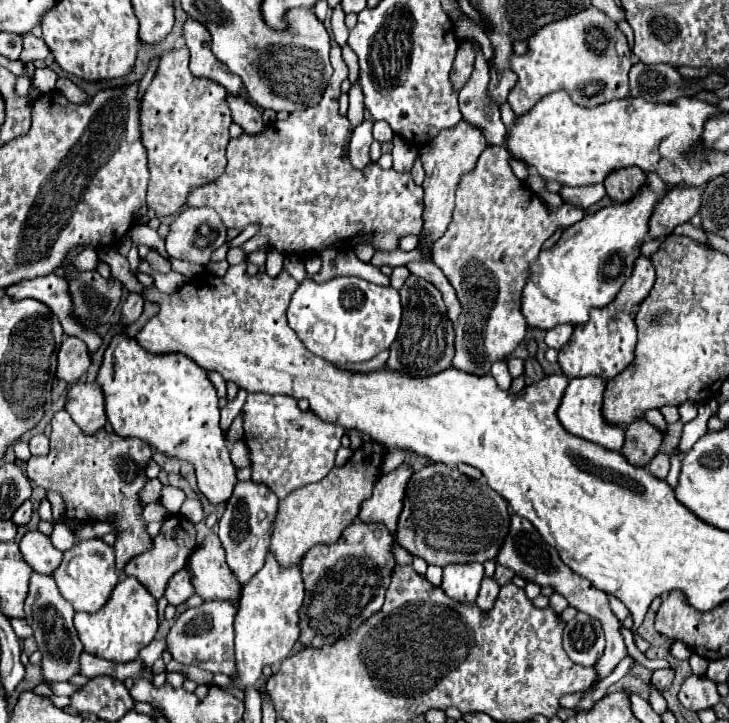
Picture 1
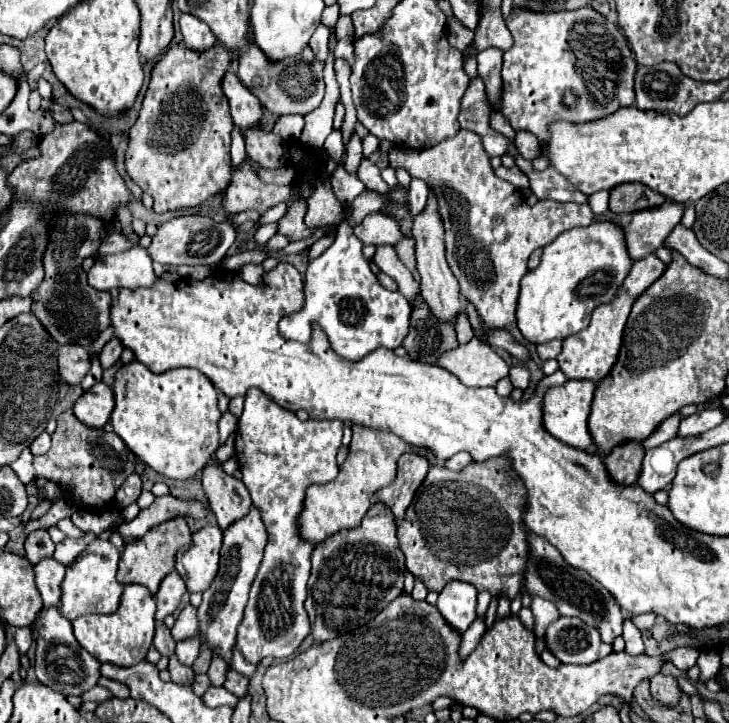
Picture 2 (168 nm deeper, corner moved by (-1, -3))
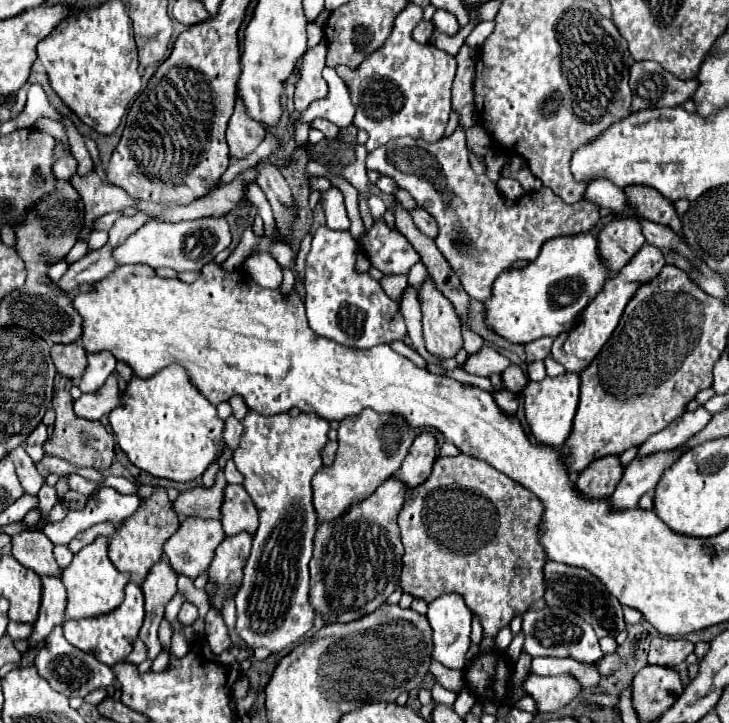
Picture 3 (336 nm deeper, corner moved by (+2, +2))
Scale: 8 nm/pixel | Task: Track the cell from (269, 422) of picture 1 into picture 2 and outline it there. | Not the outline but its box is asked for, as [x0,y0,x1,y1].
[236,388,344,664]

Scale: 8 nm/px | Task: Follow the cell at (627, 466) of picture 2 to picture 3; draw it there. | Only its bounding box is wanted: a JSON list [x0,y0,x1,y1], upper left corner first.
[575,457,623,499]

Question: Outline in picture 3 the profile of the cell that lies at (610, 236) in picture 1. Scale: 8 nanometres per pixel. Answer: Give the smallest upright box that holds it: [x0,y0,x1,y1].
[485,233,607,345]

